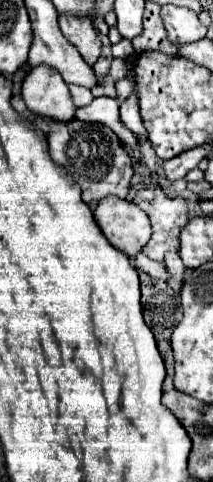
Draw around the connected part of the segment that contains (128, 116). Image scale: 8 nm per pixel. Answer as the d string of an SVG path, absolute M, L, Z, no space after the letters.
M134 87L132 95L120 105L120 119L122 119L122 123L134 133L134 137L136 137L138 141L142 141L142 139L148 137L148 133L146 133L146 129L144 129L144 125L142 125L142 119L140 119L136 101L138 101L138 99L136 99L136 87Z

